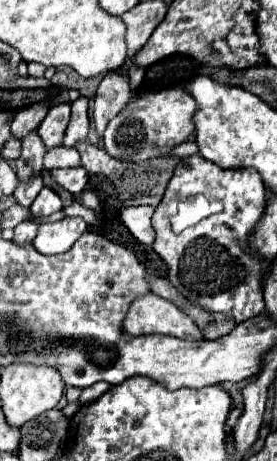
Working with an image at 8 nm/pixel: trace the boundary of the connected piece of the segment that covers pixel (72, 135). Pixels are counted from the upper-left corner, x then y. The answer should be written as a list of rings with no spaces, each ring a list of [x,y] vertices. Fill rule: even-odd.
[[[79,97],[71,103],[71,121],[65,131],[63,147],[75,147],[77,141],[87,137],[89,131],[89,115],[87,115],[87,97]]]

